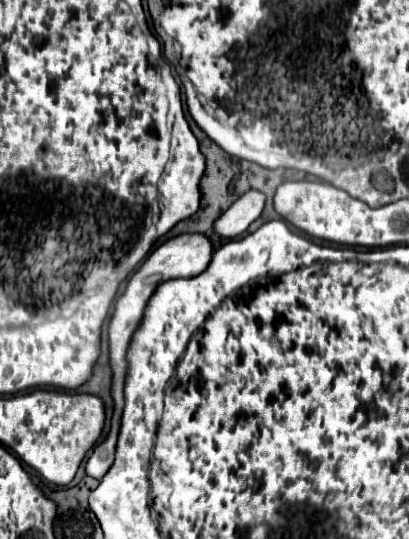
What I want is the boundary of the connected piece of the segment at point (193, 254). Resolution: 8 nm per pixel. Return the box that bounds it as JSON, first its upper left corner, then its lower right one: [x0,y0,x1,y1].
[109,234,213,396]

